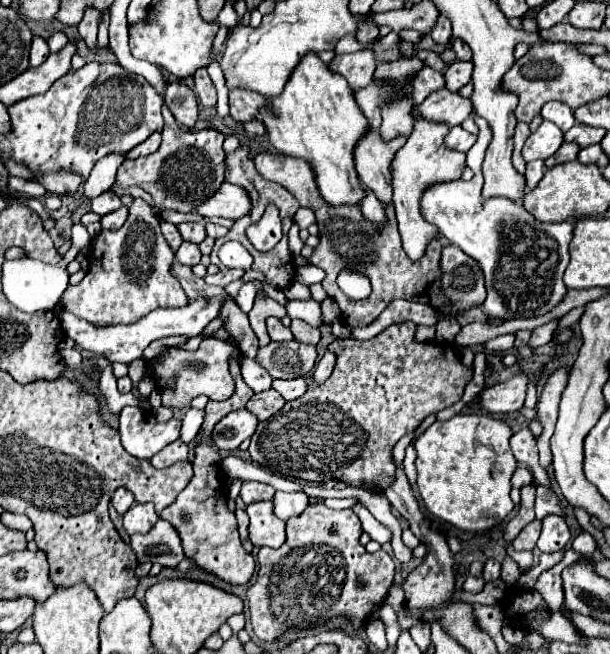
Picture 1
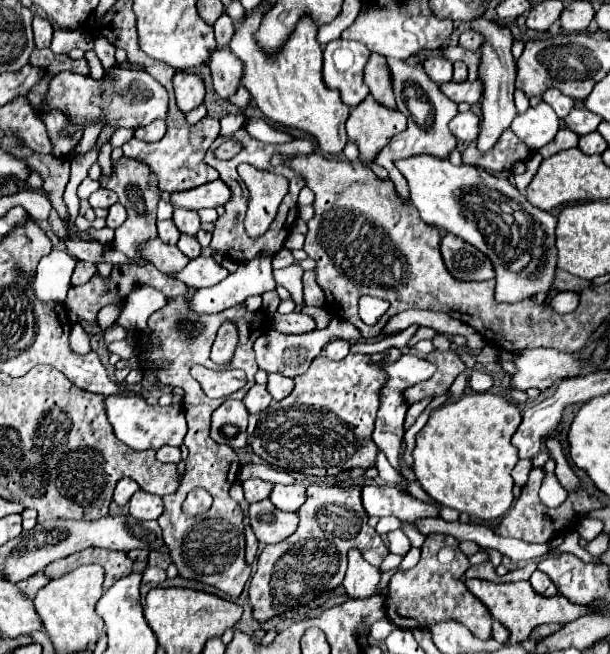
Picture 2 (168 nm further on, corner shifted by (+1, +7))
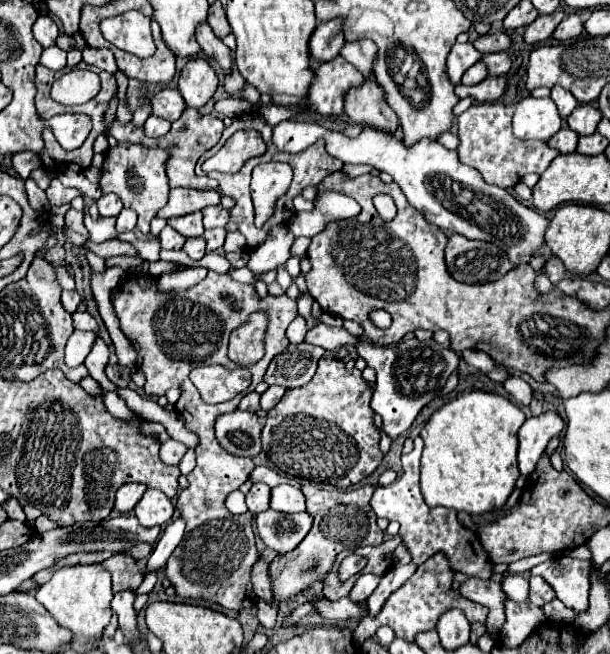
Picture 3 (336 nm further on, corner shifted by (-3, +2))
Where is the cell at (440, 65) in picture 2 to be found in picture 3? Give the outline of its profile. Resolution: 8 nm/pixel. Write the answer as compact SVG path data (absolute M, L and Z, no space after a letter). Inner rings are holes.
M469 41L469 43L455 43L453 45L453 49L451 49L451 53L449 53L449 57L447 57L447 73L449 73L449 79L455 83L455 85L459 85L461 83L461 77L463 77L463 73L469 69L469 67L473 67L477 61L481 61L481 57L483 57L483 53L479 53L475 47L473 47L473 43Z

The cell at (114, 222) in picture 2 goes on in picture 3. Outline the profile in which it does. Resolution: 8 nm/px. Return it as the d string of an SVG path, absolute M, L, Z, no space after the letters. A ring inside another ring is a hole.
M123 209L117 217L117 231L125 233L125 231L133 231L137 227L137 215L131 209Z

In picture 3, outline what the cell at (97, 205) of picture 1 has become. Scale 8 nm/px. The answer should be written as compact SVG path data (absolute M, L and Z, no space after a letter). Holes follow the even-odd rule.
M103 195L97 199L97 205L99 205L99 215L101 217L117 217L123 209L123 203L117 195Z

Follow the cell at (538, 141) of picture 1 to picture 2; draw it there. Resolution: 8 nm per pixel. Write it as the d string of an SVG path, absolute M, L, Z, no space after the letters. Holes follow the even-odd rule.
M541 102L539 106L529 108L525 114L515 116L511 130L531 152L537 152L555 138L559 130L559 118L549 104Z

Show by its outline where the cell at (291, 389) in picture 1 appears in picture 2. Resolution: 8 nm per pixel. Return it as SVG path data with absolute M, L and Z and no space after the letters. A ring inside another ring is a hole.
M269 374L267 390L273 396L273 400L283 400L293 390L293 378L285 378L281 374Z

